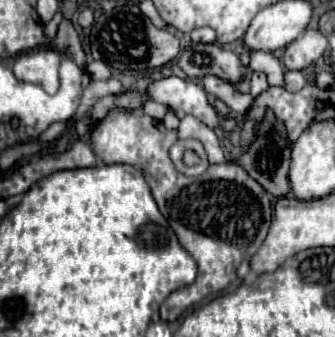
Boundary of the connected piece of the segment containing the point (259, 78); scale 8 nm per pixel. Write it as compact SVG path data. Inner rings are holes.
M254 71L254 75L252 75L252 95L256 97L256 95L260 95L262 91L266 91L268 89L268 81L266 81L266 75L264 73L258 73L258 71Z

